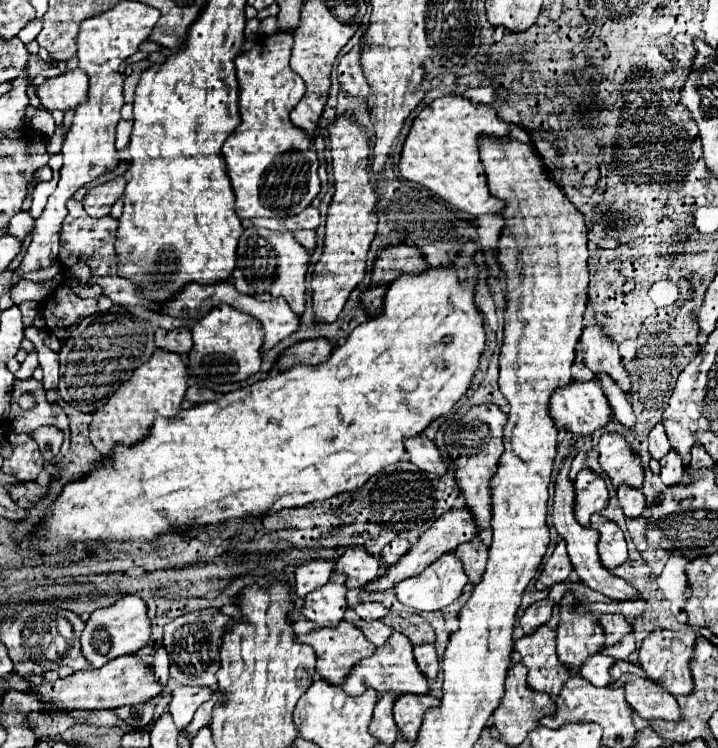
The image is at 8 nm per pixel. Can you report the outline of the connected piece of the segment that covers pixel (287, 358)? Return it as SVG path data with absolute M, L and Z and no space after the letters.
M308 339L302 343L296 343L288 349L282 351L278 357L278 371L288 371L292 365L302 363L302 365L318 365L324 363L332 353L332 345L326 339Z

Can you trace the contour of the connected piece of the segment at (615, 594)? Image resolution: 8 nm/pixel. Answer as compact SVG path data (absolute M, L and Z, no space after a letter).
M568 457L568 459L562 463L562 471L560 471L558 481L556 481L556 493L554 493L554 503L552 503L552 521L554 521L554 527L556 527L558 535L566 541L568 555L570 555L570 561L572 561L572 565L574 565L574 571L576 571L578 579L580 579L582 583L586 583L592 591L604 593L606 597L610 597L610 599L614 599L614 601L638 599L638 591L634 591L634 587L630 587L624 579L614 577L606 567L602 567L602 563L600 563L600 559L598 559L598 553L596 553L598 531L594 531L592 527L582 527L580 523L576 523L576 519L574 519L574 485L572 485L572 481L568 479L570 463L572 463L572 457Z

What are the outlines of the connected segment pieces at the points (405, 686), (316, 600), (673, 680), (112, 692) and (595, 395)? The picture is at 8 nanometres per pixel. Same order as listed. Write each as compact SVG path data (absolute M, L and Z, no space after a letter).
M394 631L388 641L382 647L376 647L372 657L366 657L362 661L358 661L350 673L346 675L342 689L346 695L362 695L366 689L374 689L380 693L388 693L388 691L398 691L398 693L414 693L414 695L424 695L428 693L428 681L426 677L418 671L418 665L414 663L414 655L412 655L412 643L408 641L406 635Z
M332 573L328 583L304 597L302 615L316 627L334 627L346 611L346 575Z
M654 631L650 633L642 641L642 647L640 647L640 665L646 671L646 677L658 683L664 691L668 691L674 697L690 695L690 691L694 691L694 681L692 681L692 671L690 671L694 641L696 641L694 631Z
M122 655L112 659L102 669L86 669L78 671L66 679L58 679L54 683L42 683L36 689L36 697L50 697L48 709L66 707L66 711L96 711L96 709L118 709L122 705L146 703L152 697L158 697L162 687L158 685L154 671L150 665L140 661L136 655Z
M572 381L554 391L550 411L556 429L566 429L574 435L592 435L612 419L612 407L596 381Z

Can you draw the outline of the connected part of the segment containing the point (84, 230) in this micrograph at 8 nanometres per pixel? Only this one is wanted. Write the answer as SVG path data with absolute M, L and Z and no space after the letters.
M70 199L68 203L68 217L62 225L62 243L60 243L60 263L72 273L76 275L82 283L88 283L88 285L100 285L104 289L104 295L112 299L112 303L116 305L146 305L150 307L150 303L146 303L146 299L142 299L142 295L136 291L134 283L130 283L130 279L126 277L118 277L116 275L116 251L114 251L114 239L116 239L116 227L118 227L118 221L112 219L112 217L106 217L106 219L92 219L86 215L84 207L80 201L76 199Z

